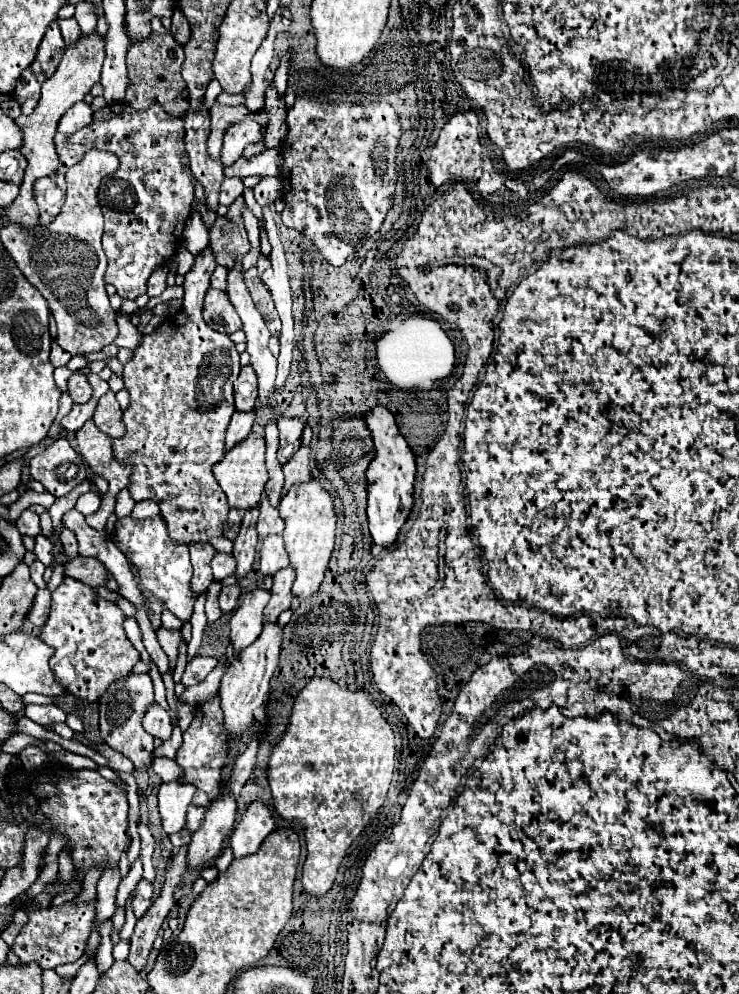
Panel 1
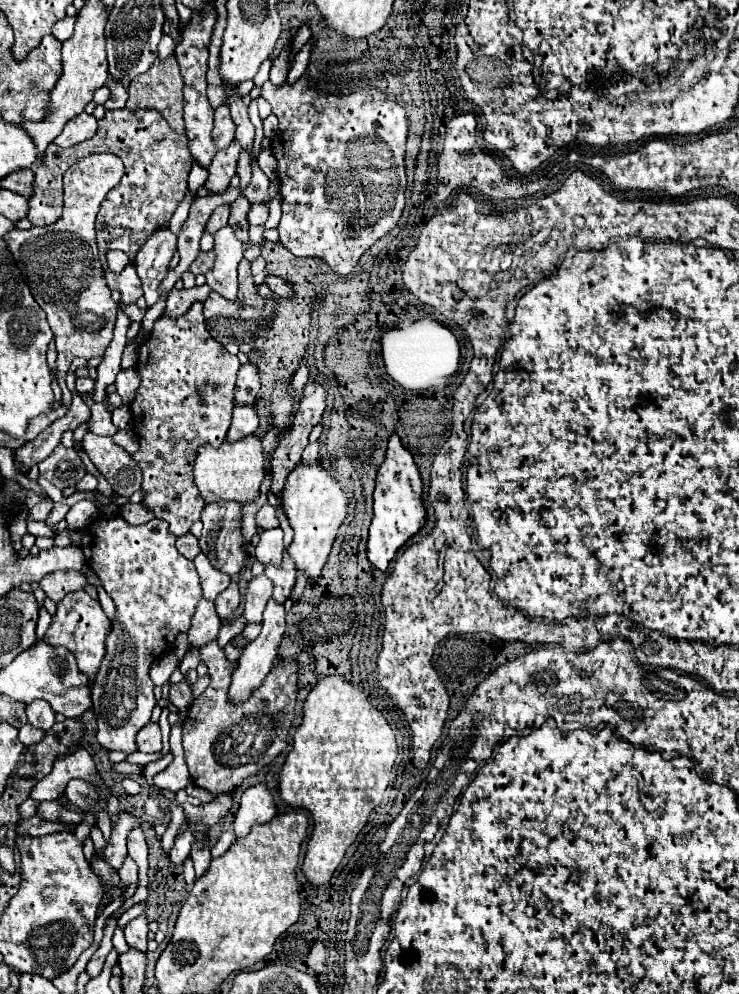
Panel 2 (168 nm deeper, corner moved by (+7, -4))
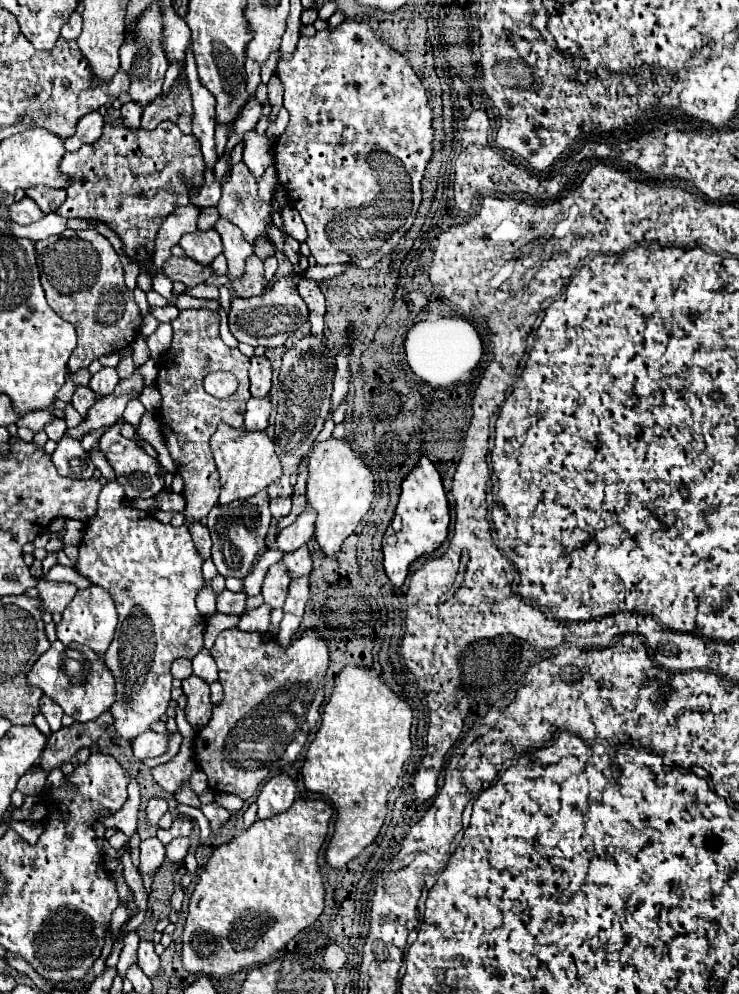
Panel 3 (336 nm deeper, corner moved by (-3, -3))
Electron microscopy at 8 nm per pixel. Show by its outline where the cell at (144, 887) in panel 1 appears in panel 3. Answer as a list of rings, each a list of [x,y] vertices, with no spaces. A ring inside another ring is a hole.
[[[146,939],[140,941],[140,945],[138,945],[138,965],[142,967],[142,971],[148,977],[154,977],[158,973],[160,965],[158,965],[158,955],[154,953],[152,941],[146,941]]]

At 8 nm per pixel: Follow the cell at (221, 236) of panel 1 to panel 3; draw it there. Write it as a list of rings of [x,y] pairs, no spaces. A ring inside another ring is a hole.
[[[172,257],[164,269],[168,275],[172,275],[174,281],[182,281],[186,287],[196,287],[214,273],[210,265],[200,265],[190,257]]]

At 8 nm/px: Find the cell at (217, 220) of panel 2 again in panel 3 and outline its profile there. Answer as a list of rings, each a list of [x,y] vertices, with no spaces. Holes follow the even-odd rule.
[[[194,231],[180,239],[180,247],[184,249],[186,257],[192,257],[198,263],[212,263],[212,259],[222,251],[218,231]]]

